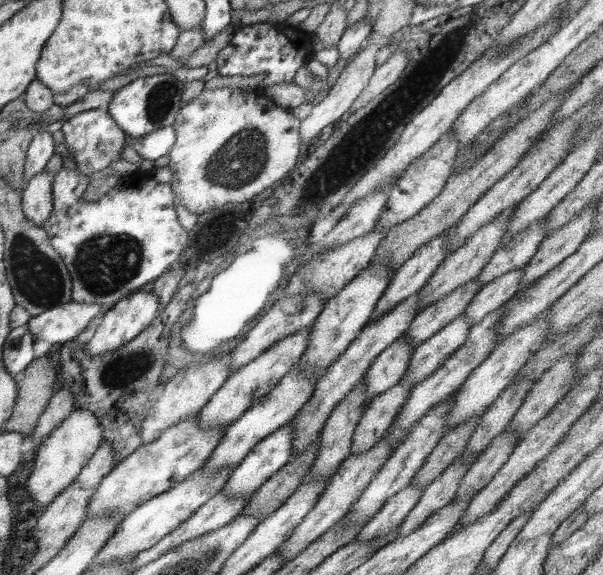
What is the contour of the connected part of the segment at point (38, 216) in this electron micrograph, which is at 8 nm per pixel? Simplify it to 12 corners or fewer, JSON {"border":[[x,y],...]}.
{"border":[[40,171],[22,190],[22,209],[43,228],[53,210],[55,172]]}

